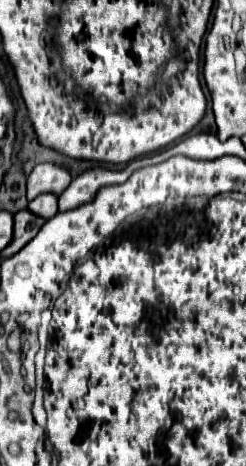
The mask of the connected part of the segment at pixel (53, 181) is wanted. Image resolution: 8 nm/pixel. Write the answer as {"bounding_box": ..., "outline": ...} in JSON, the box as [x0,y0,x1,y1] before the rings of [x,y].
{"bounding_box":[26,164,70,200],"outline":[[[38,164],[28,176],[28,192],[26,198],[34,200],[40,194],[56,194],[60,196],[70,184],[68,170],[54,164]]]}

